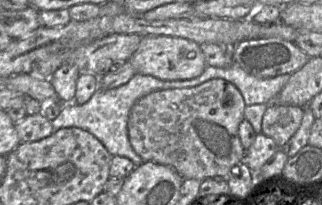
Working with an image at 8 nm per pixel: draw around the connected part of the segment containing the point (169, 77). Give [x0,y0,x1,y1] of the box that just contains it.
[128,35,205,81]

